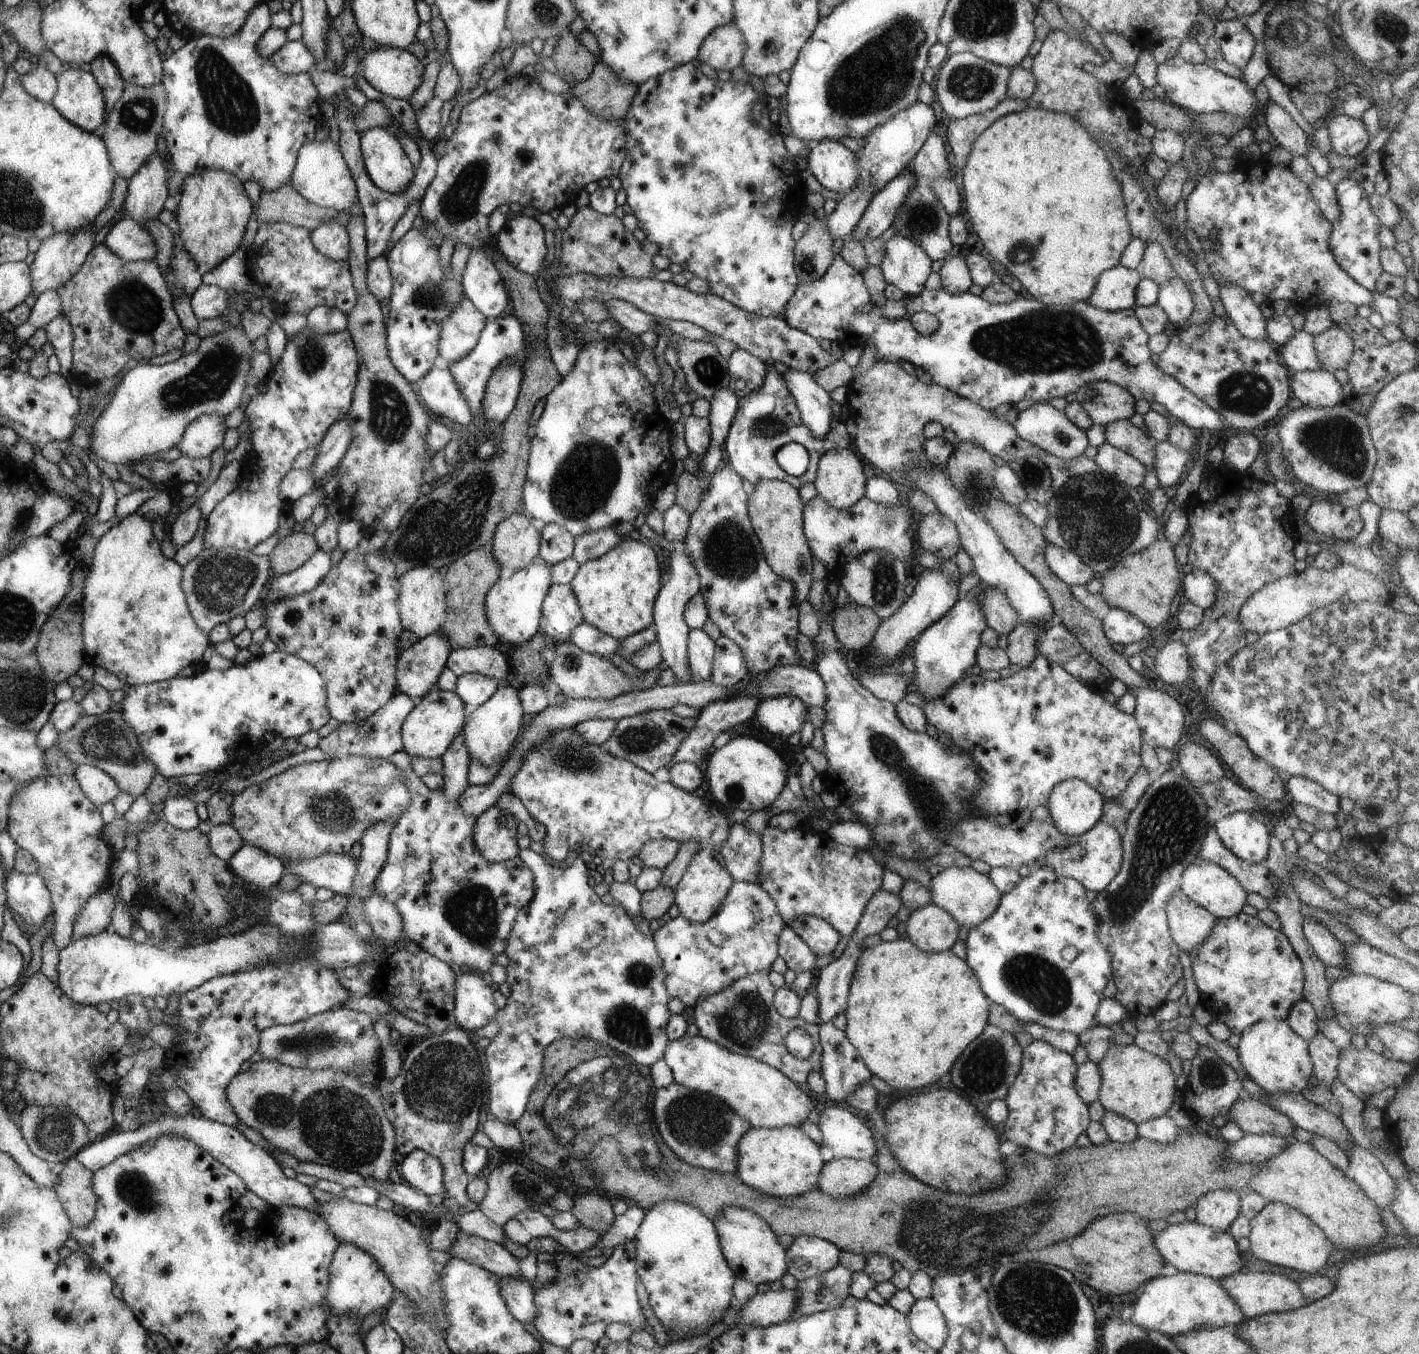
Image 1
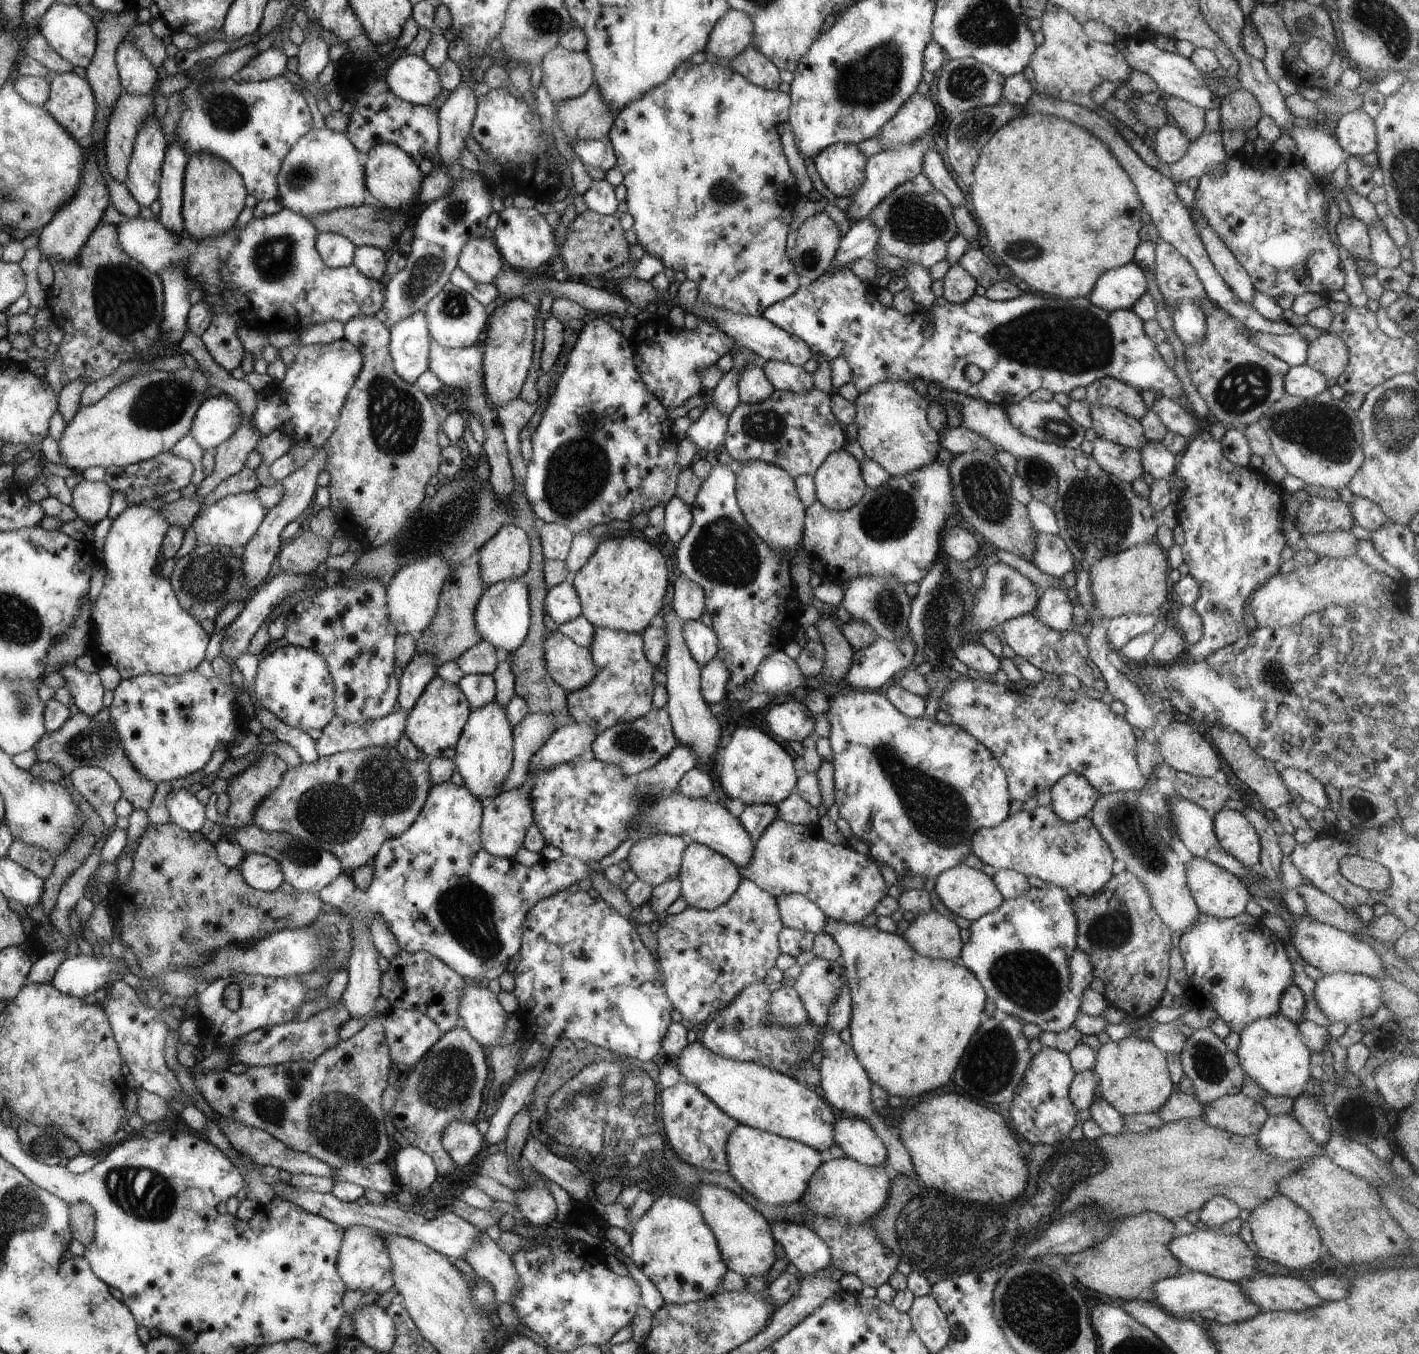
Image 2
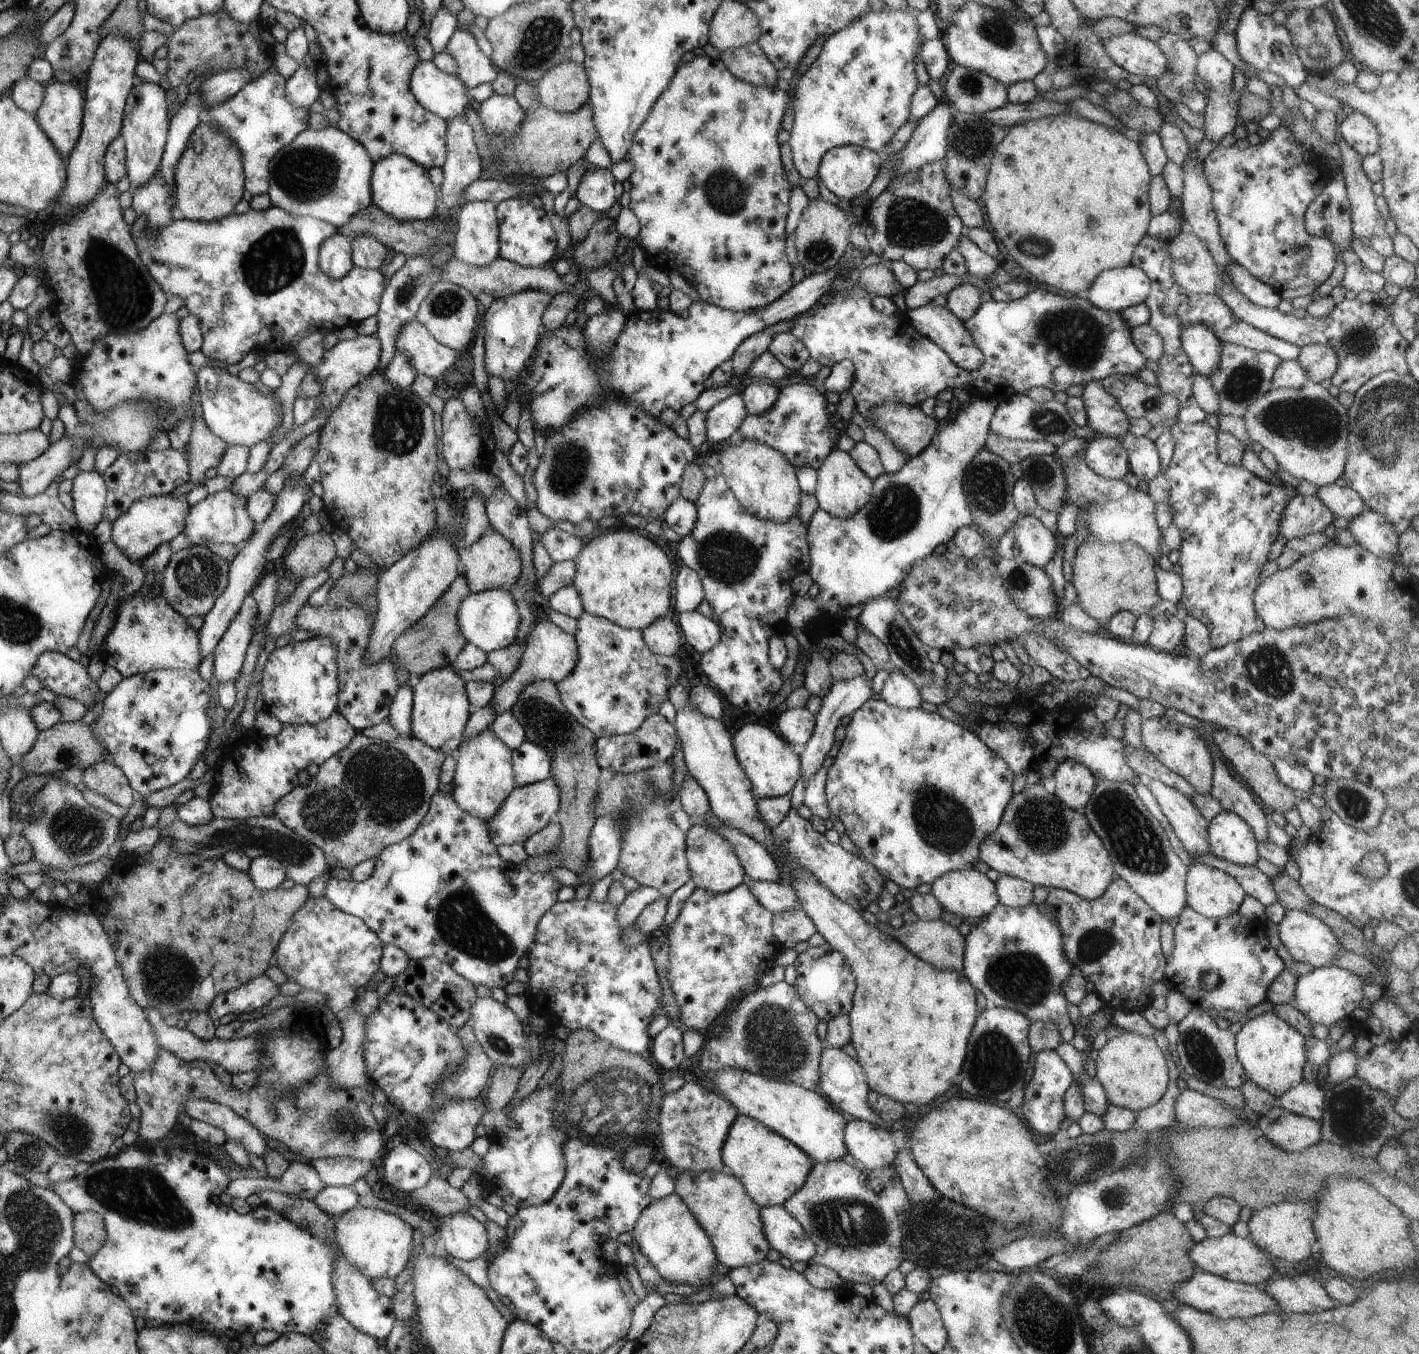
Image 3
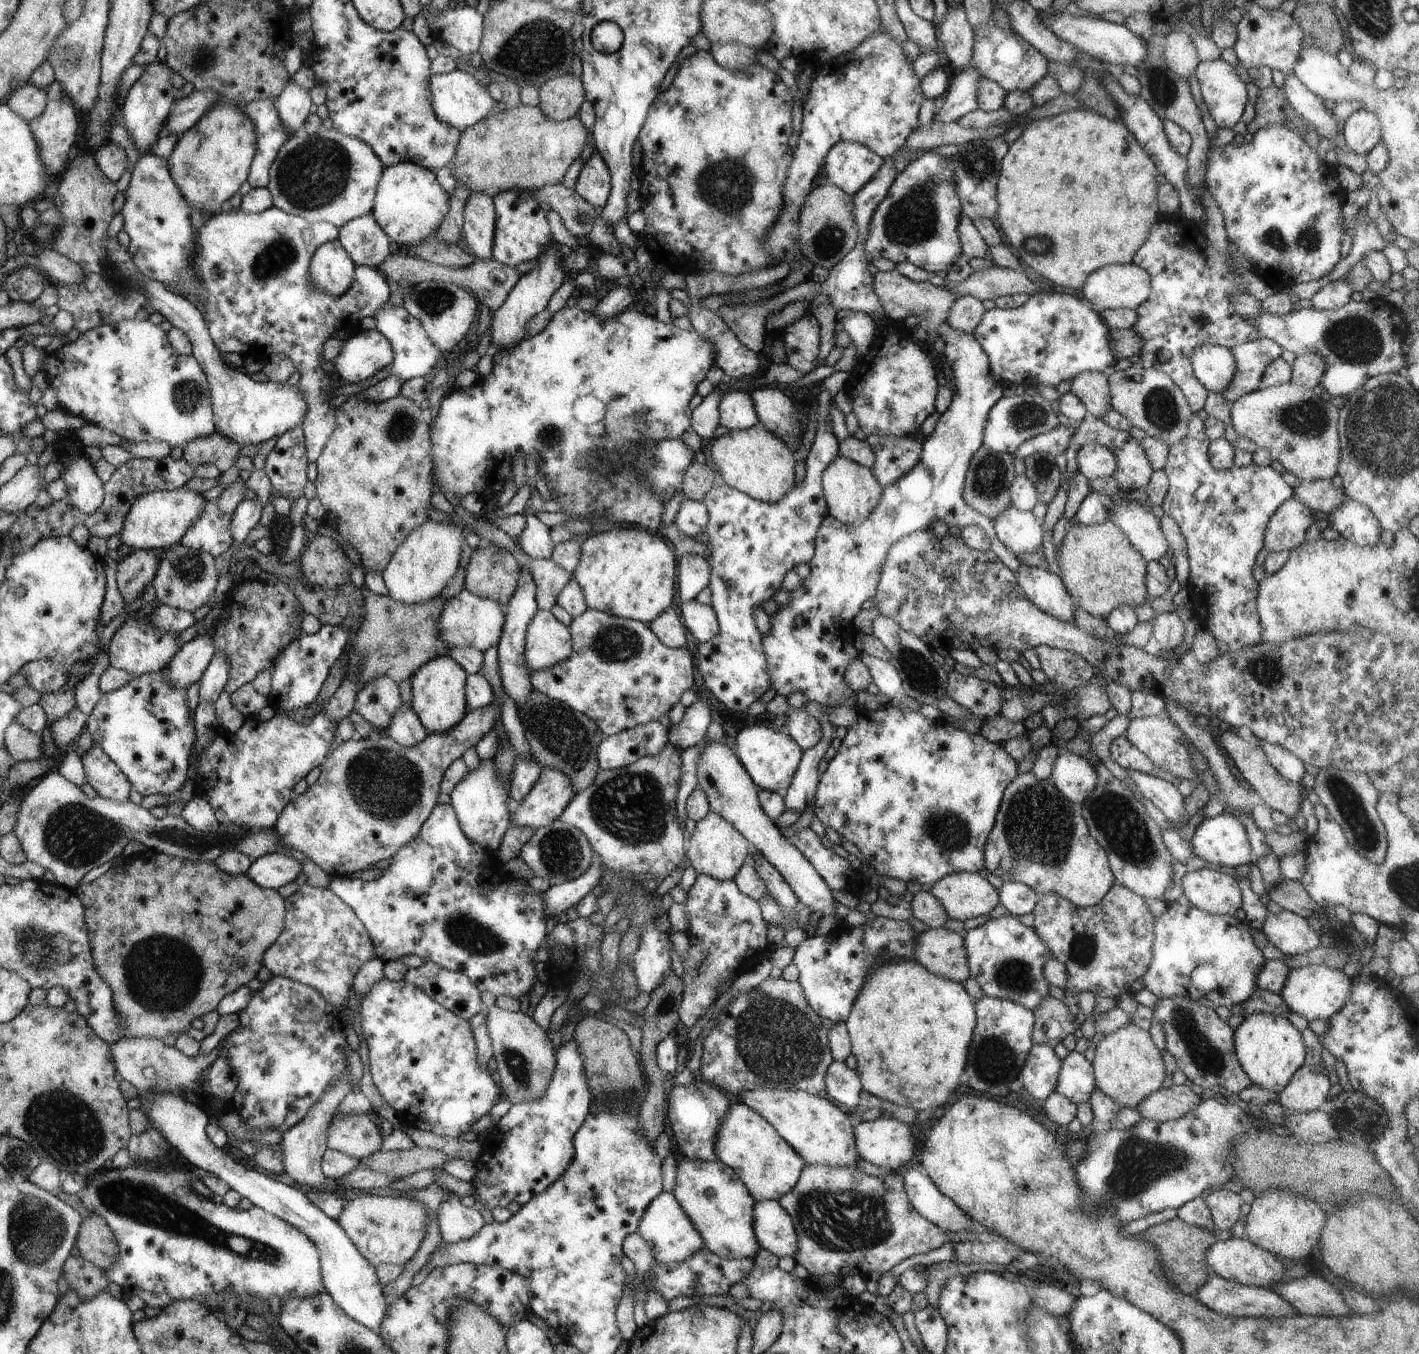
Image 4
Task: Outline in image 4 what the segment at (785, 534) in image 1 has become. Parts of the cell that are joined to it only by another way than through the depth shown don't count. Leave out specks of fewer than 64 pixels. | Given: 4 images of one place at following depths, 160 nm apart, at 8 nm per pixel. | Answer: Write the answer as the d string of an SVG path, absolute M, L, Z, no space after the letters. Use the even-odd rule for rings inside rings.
M766 428L724 431L713 441L710 456L720 469L726 485L764 502L778 502L796 484L796 454Z

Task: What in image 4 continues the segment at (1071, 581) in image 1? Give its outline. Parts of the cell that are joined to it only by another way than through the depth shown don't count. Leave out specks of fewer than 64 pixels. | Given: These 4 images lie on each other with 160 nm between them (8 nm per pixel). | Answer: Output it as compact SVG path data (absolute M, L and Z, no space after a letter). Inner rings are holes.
M1006 507L993 519L993 525L998 540L1016 556L1032 554L1042 549L1043 523L1032 514L1032 511Z

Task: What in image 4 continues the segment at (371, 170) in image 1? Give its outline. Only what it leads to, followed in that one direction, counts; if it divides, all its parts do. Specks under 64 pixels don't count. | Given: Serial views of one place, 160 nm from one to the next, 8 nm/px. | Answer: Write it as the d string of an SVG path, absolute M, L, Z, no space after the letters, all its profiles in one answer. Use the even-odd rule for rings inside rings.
M406 161L384 167L382 180L375 194L372 216L391 242L396 242L403 249L419 245L436 234L444 218L451 212L450 200L451 196L438 184L434 172L426 172L419 164Z

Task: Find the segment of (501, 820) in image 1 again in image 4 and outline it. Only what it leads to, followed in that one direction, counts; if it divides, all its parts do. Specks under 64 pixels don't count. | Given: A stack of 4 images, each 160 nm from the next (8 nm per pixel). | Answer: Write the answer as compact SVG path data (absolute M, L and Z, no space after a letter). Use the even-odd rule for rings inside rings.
M543 767L541 775L522 803L514 804L512 826L537 828L559 818L575 796L575 784L554 767Z

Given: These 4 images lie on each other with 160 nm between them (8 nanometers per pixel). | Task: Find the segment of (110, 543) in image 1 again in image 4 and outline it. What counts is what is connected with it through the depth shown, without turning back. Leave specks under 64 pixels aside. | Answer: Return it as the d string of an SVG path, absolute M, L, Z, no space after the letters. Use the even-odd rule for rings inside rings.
M184 485L173 491L153 490L136 497L124 519L122 532L118 534L121 542L128 544L134 551L162 550L162 552L182 541L187 530L202 517L208 500L202 492ZM149 616L144 619L128 619L112 636L107 654L109 666L127 670L136 677L144 673L163 671L174 660L182 646L178 633L162 632L154 628Z

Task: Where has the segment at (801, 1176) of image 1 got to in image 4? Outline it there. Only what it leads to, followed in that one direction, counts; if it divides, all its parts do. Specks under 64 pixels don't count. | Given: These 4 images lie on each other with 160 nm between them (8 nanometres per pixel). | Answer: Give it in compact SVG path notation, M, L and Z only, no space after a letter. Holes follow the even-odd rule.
M737 1102L729 1108L715 1136L716 1158L739 1174L750 1194L758 1201L778 1200L798 1182L804 1159L753 1108Z

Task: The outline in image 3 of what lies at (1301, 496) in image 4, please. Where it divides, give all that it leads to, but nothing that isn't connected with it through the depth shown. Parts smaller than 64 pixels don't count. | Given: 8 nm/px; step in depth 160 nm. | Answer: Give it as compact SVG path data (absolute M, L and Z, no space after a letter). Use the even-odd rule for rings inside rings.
M1335 482L1319 487L1315 497L1319 498L1335 517L1340 516L1349 521L1364 509L1368 509L1362 497L1355 490L1348 486L1336 485Z

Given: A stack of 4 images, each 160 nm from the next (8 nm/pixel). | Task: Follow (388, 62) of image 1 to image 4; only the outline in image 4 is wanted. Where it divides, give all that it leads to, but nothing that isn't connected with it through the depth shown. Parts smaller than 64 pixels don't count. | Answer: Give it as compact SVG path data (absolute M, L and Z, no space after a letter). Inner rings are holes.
M456 68L446 74L432 73L430 80L431 105L435 113L445 123L456 127L459 131L474 126L477 122L496 111L498 102L492 98L488 85L484 84L476 75Z

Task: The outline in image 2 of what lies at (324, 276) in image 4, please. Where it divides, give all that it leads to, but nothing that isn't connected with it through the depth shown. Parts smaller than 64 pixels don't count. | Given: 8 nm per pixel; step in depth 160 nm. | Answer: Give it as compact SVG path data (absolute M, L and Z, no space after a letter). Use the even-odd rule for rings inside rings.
M319 233L316 239L323 262L331 268L347 267L354 264L357 247L351 239L336 233Z

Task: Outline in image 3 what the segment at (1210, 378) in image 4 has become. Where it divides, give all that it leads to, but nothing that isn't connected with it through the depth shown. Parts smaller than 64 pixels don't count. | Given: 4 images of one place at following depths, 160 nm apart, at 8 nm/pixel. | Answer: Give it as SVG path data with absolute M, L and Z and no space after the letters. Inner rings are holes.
M1196 323L1180 332L1183 357L1189 360L1195 374L1206 378L1211 378L1220 368L1221 346L1222 343L1206 325Z

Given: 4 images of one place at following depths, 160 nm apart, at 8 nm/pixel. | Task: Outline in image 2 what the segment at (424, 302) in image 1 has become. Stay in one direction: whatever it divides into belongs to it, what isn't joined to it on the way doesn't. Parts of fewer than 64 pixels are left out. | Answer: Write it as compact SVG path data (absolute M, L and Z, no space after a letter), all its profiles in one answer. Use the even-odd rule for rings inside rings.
M424 310L394 323L390 331L394 369L401 379L415 383L427 372L430 364L432 340Z

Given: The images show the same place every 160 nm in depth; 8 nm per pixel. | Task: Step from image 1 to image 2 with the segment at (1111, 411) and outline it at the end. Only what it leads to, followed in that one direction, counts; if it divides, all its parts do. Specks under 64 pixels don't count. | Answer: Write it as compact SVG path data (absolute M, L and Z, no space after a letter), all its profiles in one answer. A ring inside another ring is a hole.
M1106 377L1088 385L1086 390L1085 400L1090 405L1110 405L1138 420L1149 411L1141 399L1141 392L1121 380Z

